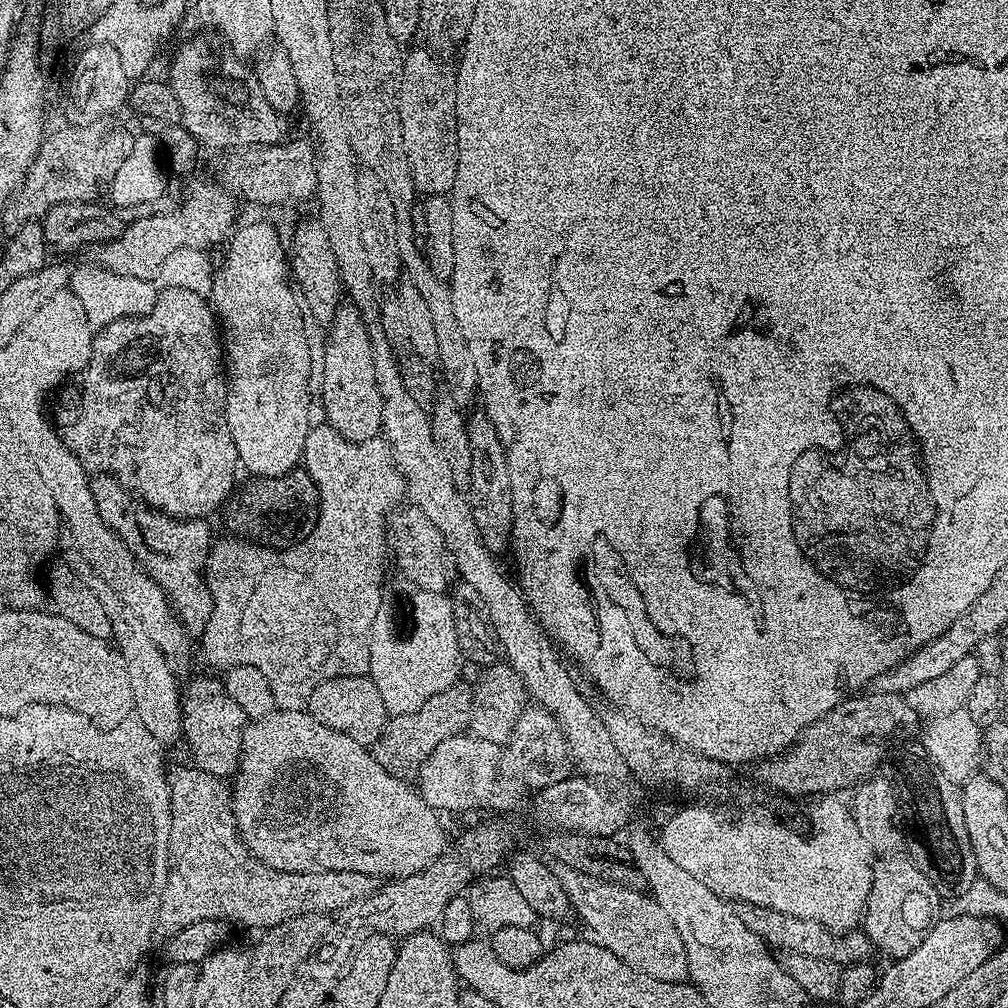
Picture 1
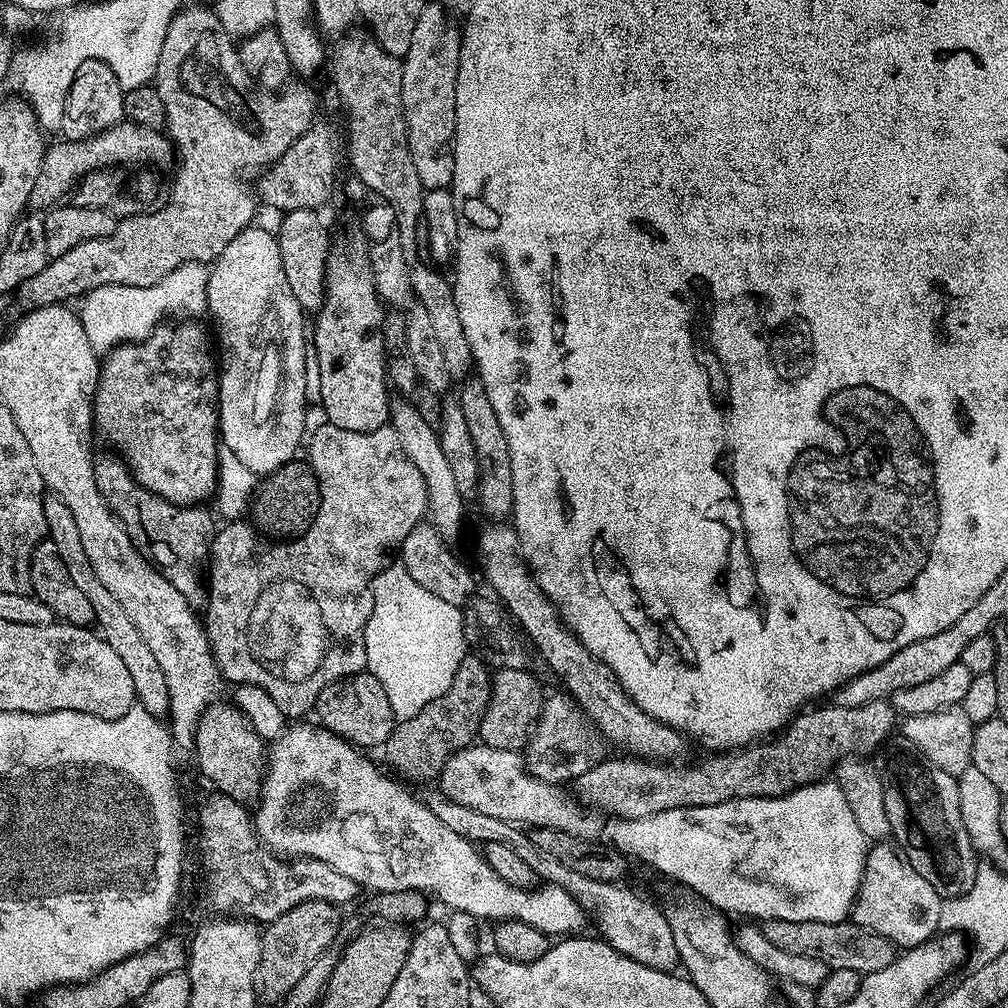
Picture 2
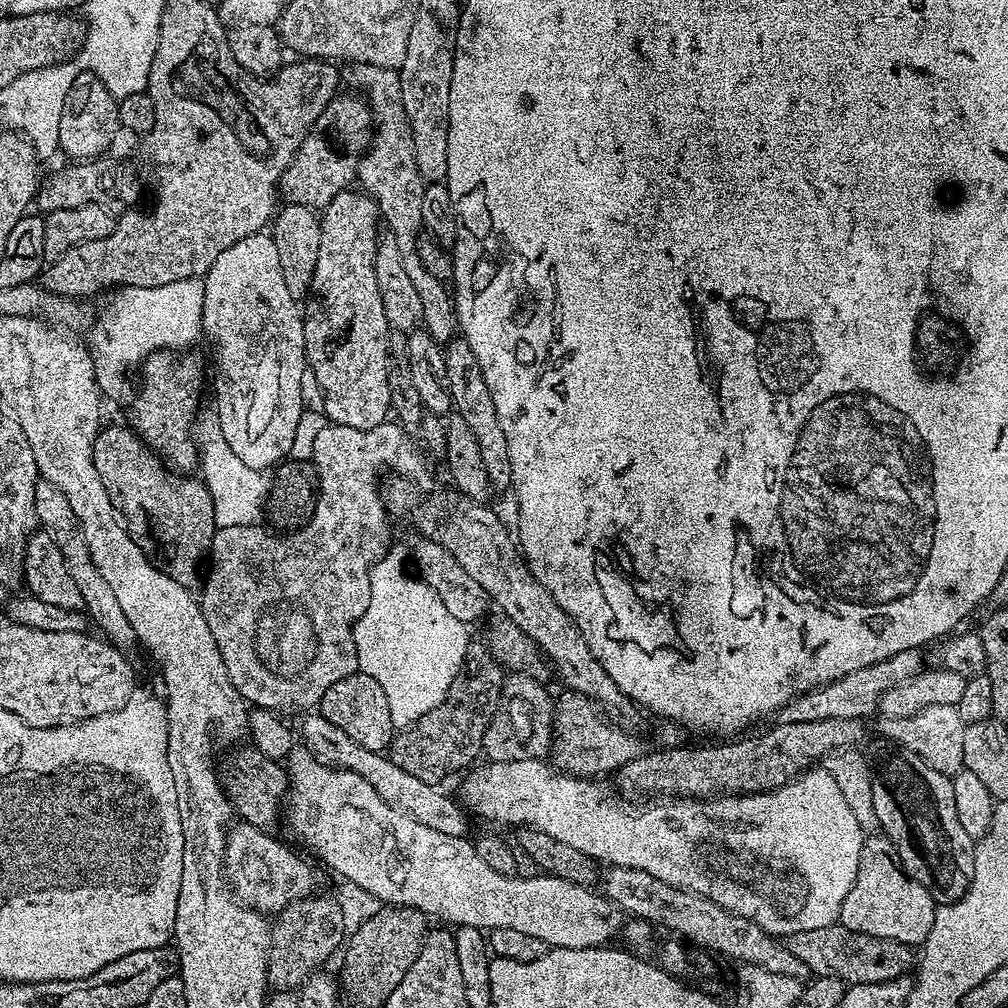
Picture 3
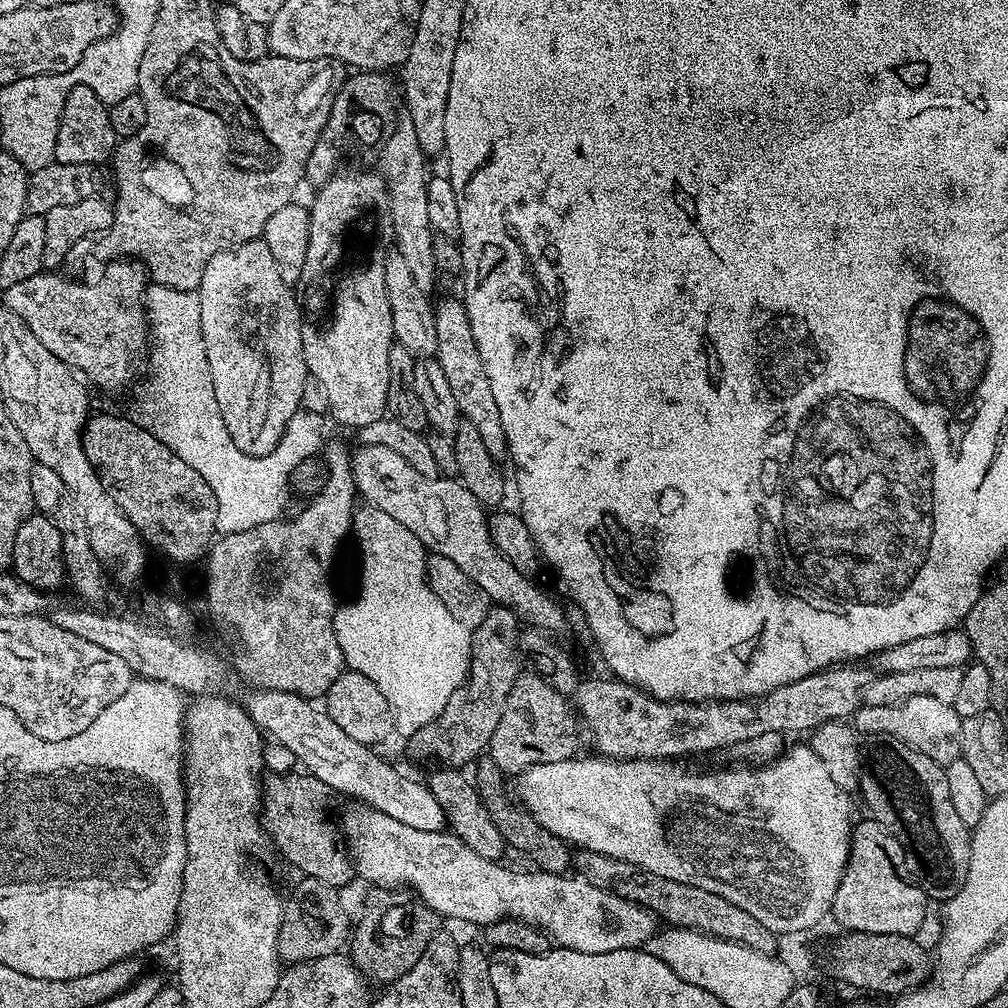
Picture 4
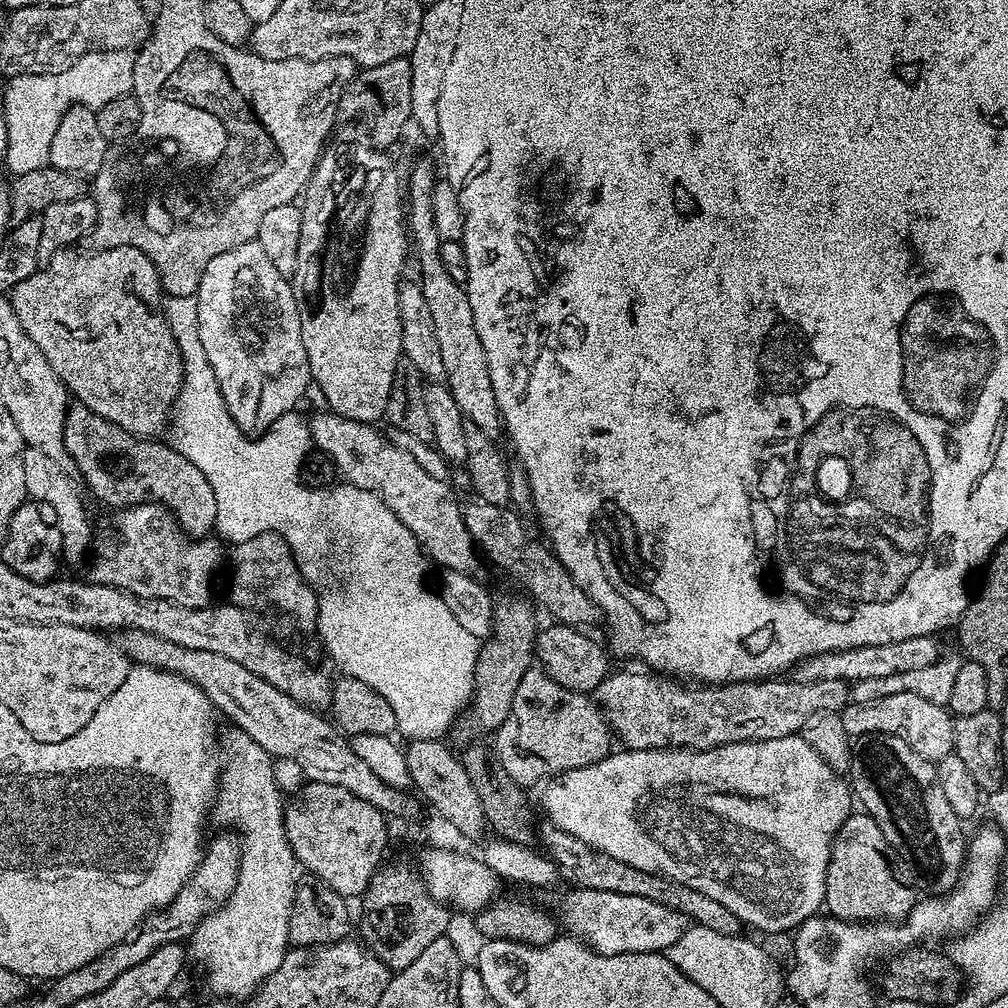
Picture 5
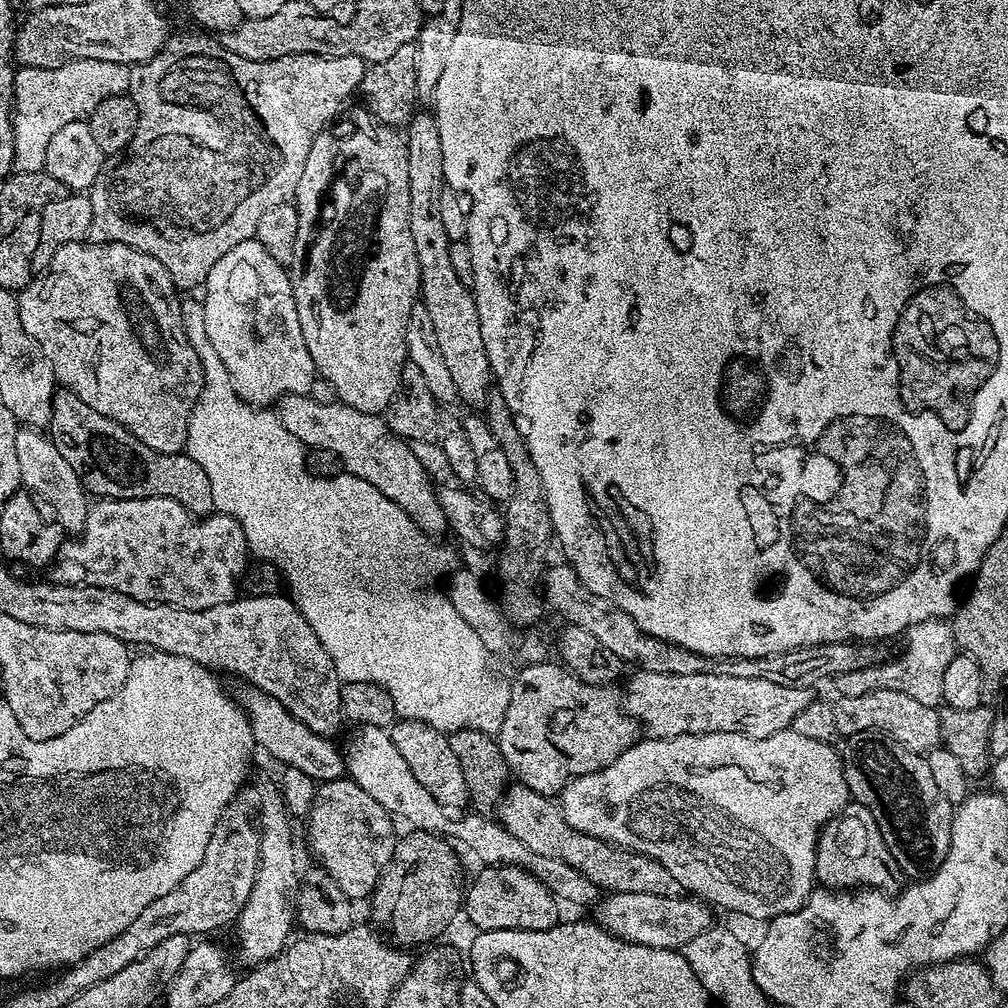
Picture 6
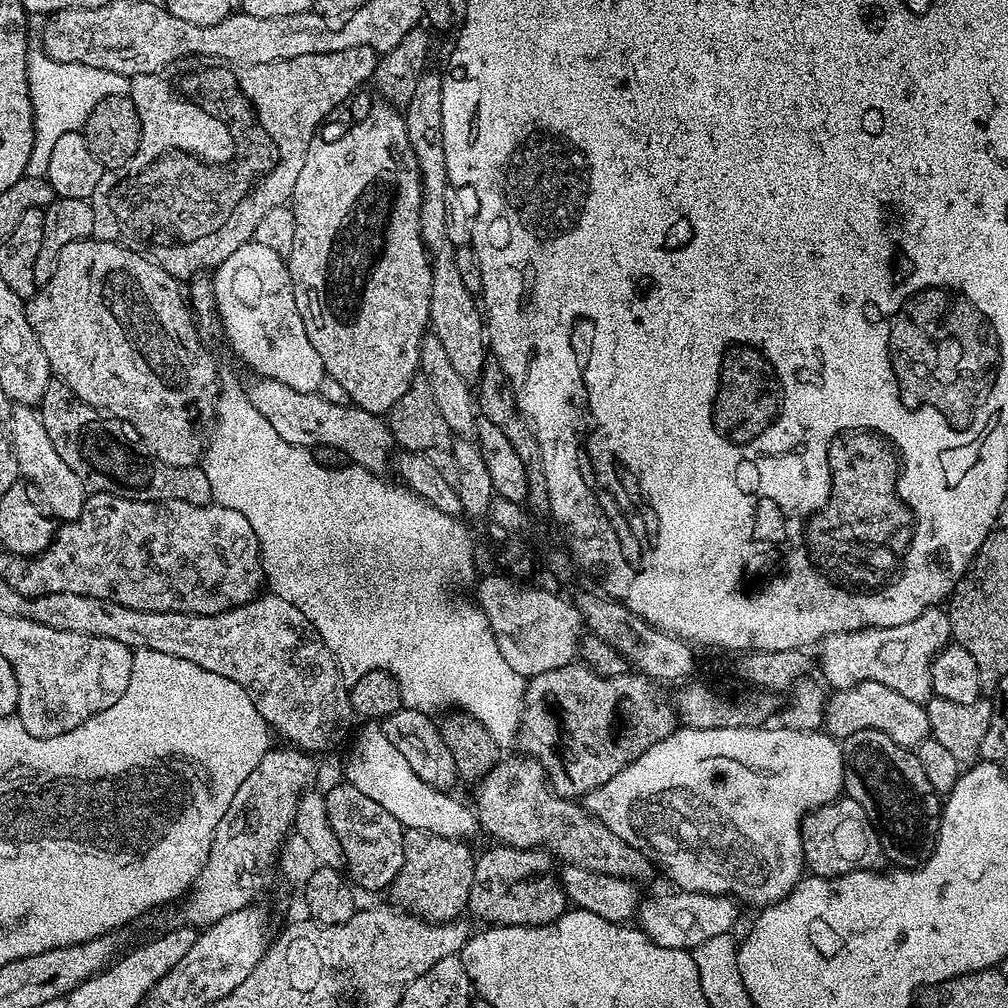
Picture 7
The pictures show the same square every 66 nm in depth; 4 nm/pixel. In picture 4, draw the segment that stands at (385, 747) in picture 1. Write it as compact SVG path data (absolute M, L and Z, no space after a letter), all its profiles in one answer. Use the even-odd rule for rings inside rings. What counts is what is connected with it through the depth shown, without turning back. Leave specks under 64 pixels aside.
M489 607L486 618L472 633L472 655L468 665L468 679L450 694L441 707L440 713L422 730L407 737L408 748L424 760L433 756L436 762L449 768L463 769L463 764L471 765L487 749L502 710L506 710L506 698L510 698L510 686L522 675L521 653L518 651L518 637L522 631L522 621L509 608Z

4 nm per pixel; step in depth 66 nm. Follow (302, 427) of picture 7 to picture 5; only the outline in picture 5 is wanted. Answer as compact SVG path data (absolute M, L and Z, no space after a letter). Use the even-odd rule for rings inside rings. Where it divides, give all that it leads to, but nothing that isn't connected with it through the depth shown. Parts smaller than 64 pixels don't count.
M331 410L316 412L312 417L314 417L313 420L306 424L311 443L313 440L316 443L313 445L319 451L325 452L336 463L337 473L347 483L358 486L362 490L370 490L370 494L378 494L378 498L382 498L382 502L386 502L386 506L394 510L398 522L402 522L402 526L406 526L406 530L414 534L414 538L420 543L431 563L433 560L434 563L441 564L441 569L444 570L458 570L469 574L479 573L480 564L476 561L478 547L472 540L470 530L467 529L464 521L462 504L456 501L456 496L452 493L451 486L447 484L449 482L447 479L434 474L426 474L426 470L418 466L418 458L414 458L412 452L402 450L402 446L394 443L385 433L383 436L378 430L379 427L347 420Z

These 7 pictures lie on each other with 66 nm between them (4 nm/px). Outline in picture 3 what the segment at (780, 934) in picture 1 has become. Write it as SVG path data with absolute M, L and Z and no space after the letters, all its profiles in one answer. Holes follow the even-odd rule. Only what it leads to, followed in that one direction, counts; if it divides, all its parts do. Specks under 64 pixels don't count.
M839 922L830 926L818 926L818 930L798 930L786 937L786 943L794 958L806 962L813 977L833 976L845 982L873 984L897 980L914 964L913 949L909 945L894 942L890 938L878 938L874 934L855 932Z

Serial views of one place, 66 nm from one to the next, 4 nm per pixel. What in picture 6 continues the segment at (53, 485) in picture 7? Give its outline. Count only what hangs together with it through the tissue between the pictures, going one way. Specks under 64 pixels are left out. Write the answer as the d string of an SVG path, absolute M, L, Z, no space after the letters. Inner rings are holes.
M17 427L14 446L18 446L18 470L21 485L37 501L45 505L48 503L56 511L55 523L59 524L65 533L78 534L86 526L90 496L85 492L84 484L78 478L78 474L74 474L74 466L70 466L70 462L66 462L66 458L58 454L51 438L35 428Z

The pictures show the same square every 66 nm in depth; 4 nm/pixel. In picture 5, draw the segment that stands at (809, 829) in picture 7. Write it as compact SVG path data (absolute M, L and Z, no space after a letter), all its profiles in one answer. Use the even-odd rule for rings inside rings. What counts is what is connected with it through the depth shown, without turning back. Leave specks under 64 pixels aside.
M863 810L853 811L846 818L844 825L836 831L836 837L832 840L830 860L826 866L826 890L824 891L823 907L827 915L836 916L840 920L849 922L899 922L910 914L910 910L918 902L918 895L912 888L904 885L896 864L901 863L900 856L886 842L886 834L878 830L878 822L870 818Z

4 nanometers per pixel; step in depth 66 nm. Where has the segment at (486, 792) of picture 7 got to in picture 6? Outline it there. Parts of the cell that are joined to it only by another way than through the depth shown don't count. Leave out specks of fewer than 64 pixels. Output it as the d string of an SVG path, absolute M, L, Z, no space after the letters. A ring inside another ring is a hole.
M516 782L505 791L498 805L498 823L522 842L534 854L542 854L542 858L558 857L566 866L574 866L578 874L584 874L594 882L596 888L611 894L658 894L659 896L685 895L684 887L658 861L651 860L641 852L629 852L590 834L582 834L566 822L560 805L553 797L544 796L526 785Z

